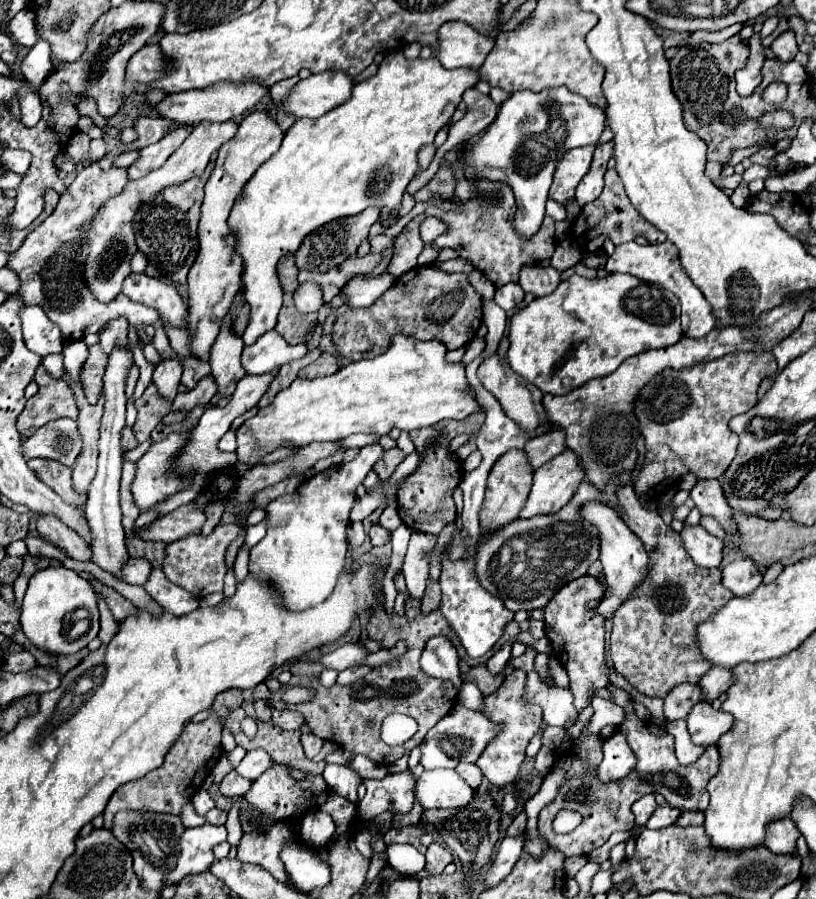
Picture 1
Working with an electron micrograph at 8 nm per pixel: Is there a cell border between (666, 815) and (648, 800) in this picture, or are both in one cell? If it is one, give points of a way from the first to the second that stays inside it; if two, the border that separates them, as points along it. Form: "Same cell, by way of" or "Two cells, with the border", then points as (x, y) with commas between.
Two cells, with the border (644, 827), (648, 820), (650, 819), (650, 817), (654, 815), (654, 812), (656, 811), (658, 805)

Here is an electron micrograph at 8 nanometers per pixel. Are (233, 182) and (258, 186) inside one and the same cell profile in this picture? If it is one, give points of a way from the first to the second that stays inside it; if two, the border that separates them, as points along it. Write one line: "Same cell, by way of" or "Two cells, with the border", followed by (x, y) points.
Two cells, with the border (237, 238), (233, 230), (230, 230), (228, 222), (232, 208), (237, 199), (244, 195), (246, 184), (253, 178), (257, 169), (281, 148), (284, 138)

